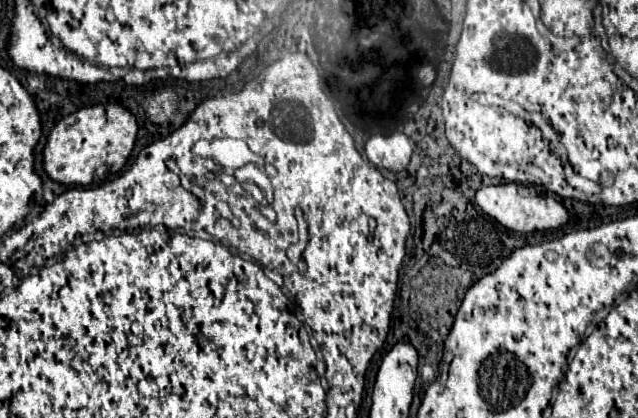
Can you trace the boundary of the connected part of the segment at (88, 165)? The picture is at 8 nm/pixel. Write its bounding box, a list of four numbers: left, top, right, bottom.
[43,103,139,185]

